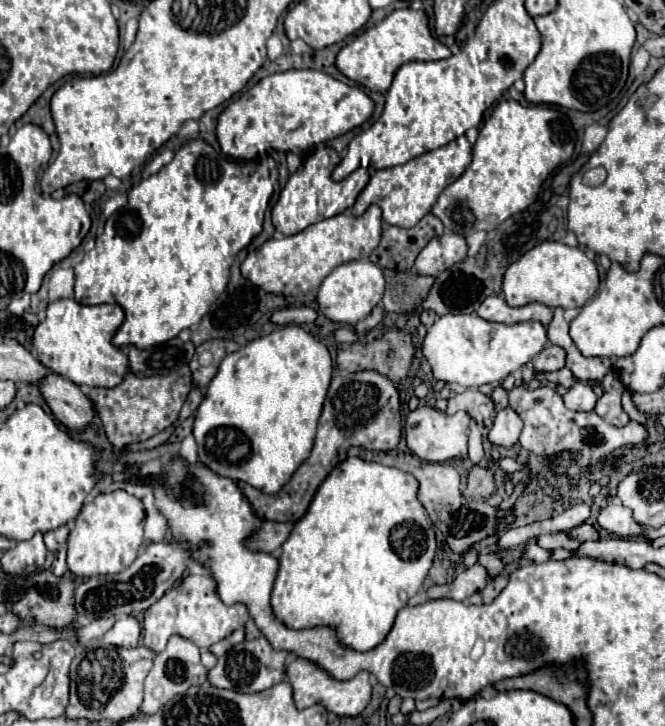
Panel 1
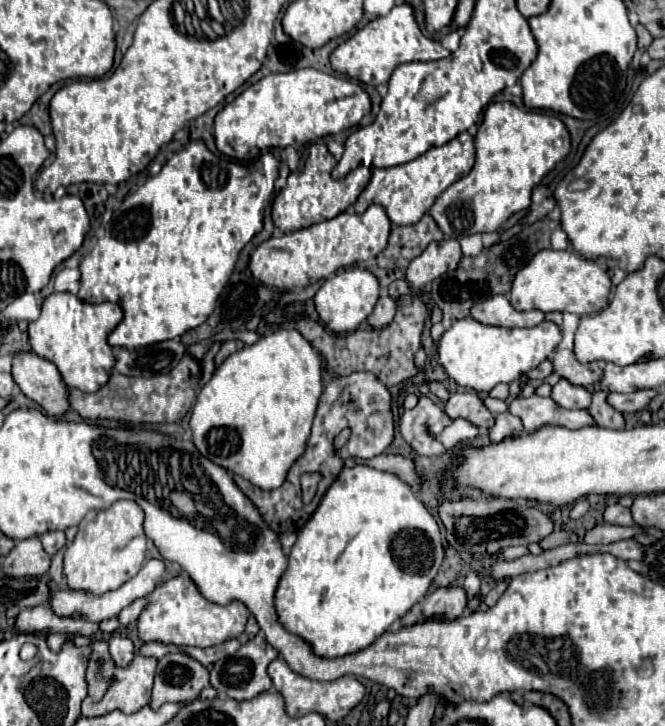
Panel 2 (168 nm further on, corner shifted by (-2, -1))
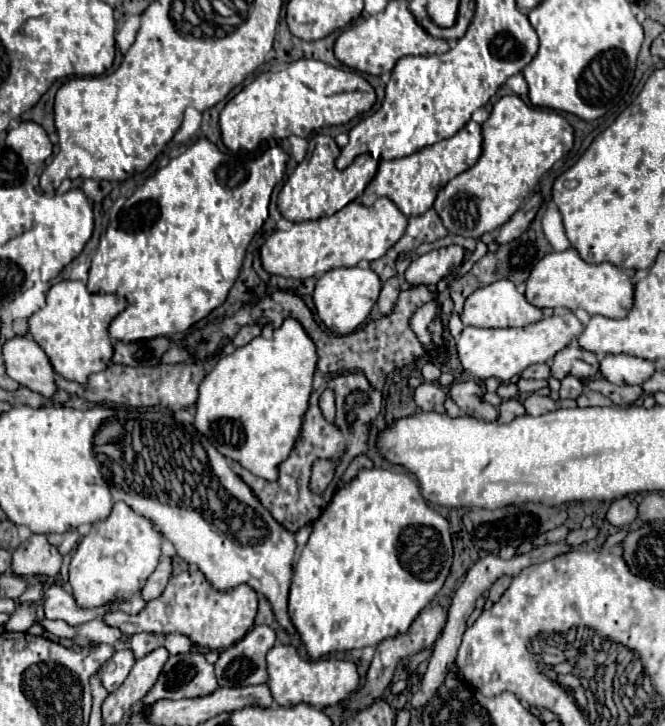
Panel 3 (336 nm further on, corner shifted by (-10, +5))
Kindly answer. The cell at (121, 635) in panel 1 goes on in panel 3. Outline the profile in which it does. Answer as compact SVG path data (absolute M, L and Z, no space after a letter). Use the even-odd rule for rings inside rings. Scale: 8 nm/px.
M118 650L100 670L98 670L98 680L100 684L110 692L116 692L120 684L126 680L130 674L130 668L134 666L134 654L132 650Z

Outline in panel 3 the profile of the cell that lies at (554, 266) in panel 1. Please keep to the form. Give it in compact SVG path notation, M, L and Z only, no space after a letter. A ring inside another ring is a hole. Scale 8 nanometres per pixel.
M574 248L564 252L546 254L530 272L526 280L526 300L536 308L584 308L588 314L600 314L606 318L622 318L630 312L634 304L634 282L630 272L616 268L608 262L588 264L584 262Z

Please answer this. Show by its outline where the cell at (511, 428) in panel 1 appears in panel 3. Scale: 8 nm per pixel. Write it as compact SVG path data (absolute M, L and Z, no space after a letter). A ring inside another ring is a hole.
M510 398L510 400L504 400L502 404L500 404L500 416L498 416L498 422L500 424L506 424L506 422L512 422L514 418L518 418L518 416L522 416L526 410L524 410L524 406L516 400L516 398Z

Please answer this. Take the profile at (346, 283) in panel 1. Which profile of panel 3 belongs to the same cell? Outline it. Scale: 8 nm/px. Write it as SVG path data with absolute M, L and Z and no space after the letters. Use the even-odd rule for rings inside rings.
M354 266L354 268L328 270L318 278L314 294L312 294L316 314L332 334L338 334L338 336L350 334L368 318L372 306L378 300L380 288L382 288L382 282L376 276L376 272L372 272L370 268Z

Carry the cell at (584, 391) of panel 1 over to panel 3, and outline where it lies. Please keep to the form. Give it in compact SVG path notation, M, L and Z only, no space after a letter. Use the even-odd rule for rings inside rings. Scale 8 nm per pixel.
M566 376L560 386L560 398L578 398L584 392L584 384L580 378Z

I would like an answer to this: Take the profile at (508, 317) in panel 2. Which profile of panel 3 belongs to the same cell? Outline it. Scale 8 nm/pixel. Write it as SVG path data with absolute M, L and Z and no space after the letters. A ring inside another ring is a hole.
M498 280L486 288L478 288L466 298L464 312L462 312L464 326L478 326L478 328L508 328L508 326L528 326L532 322L542 320L542 310L532 306L524 294L516 290L510 280Z

